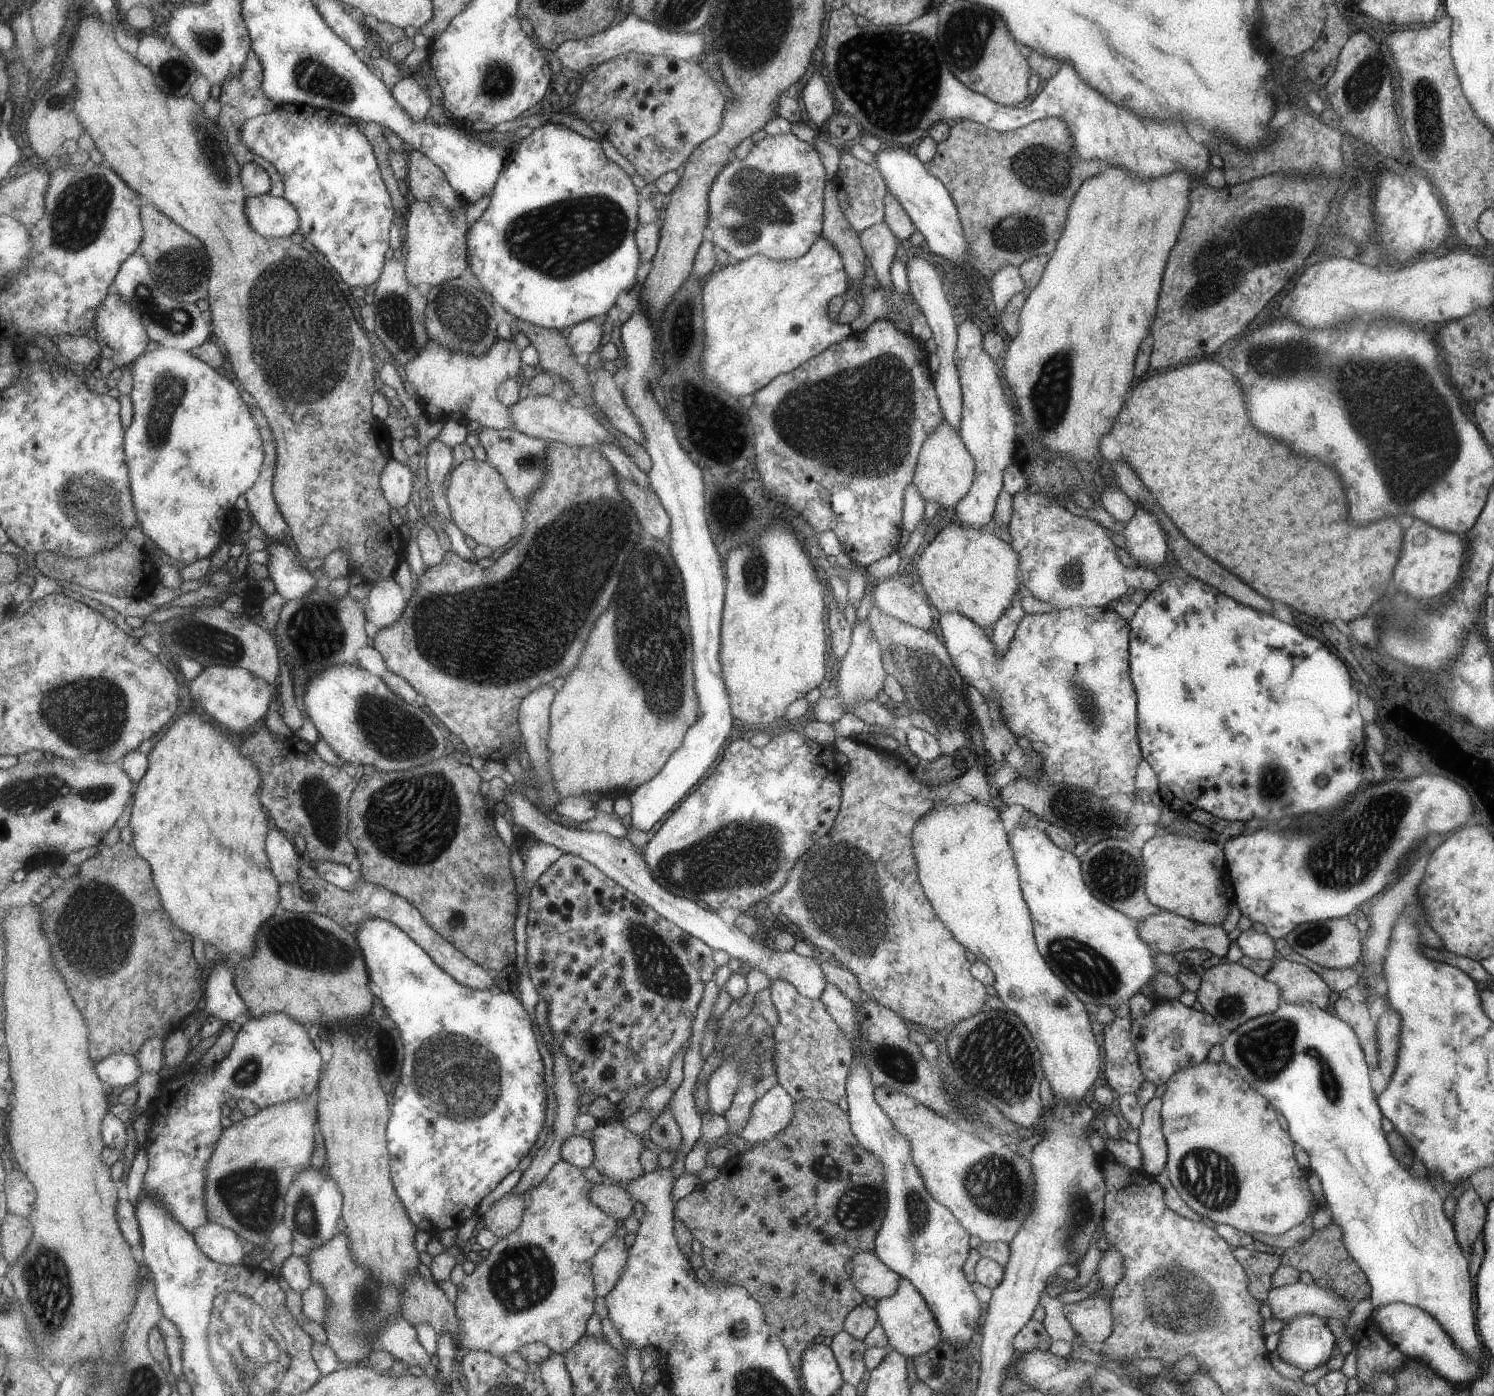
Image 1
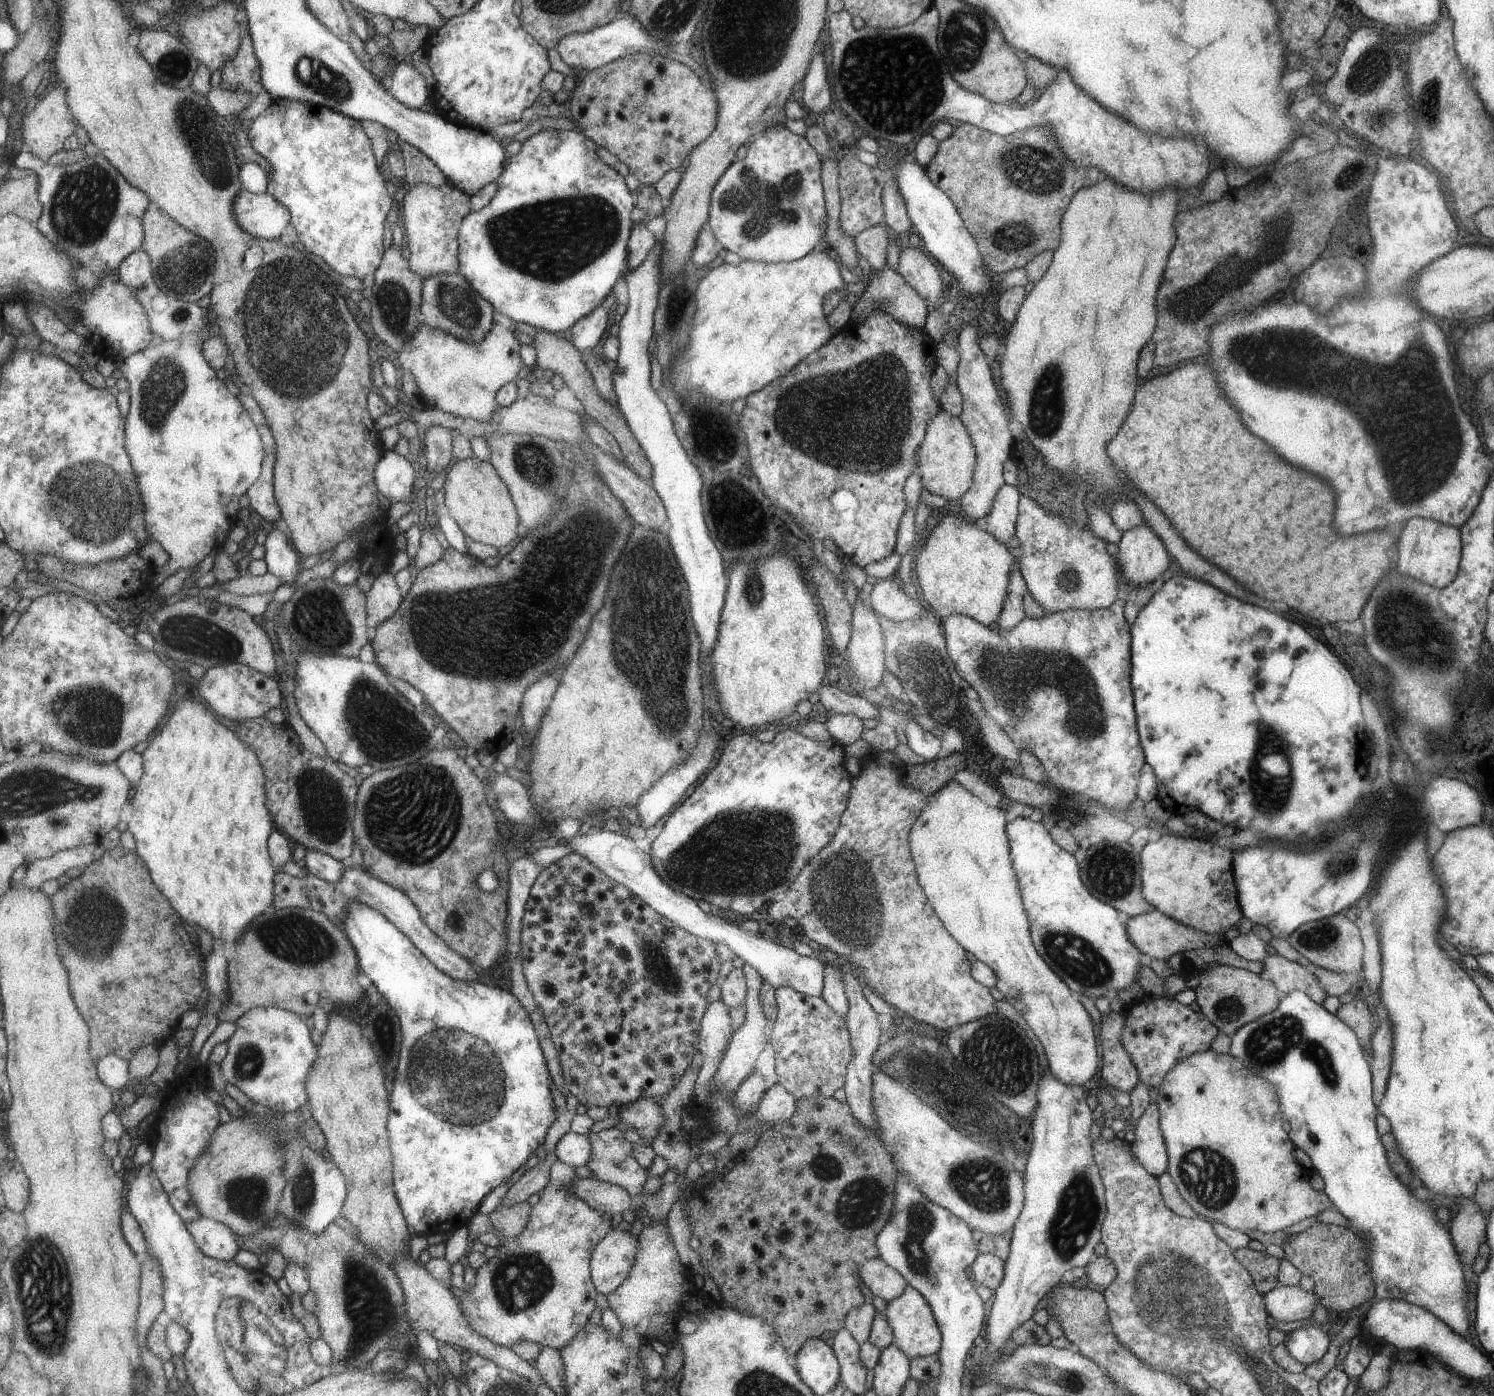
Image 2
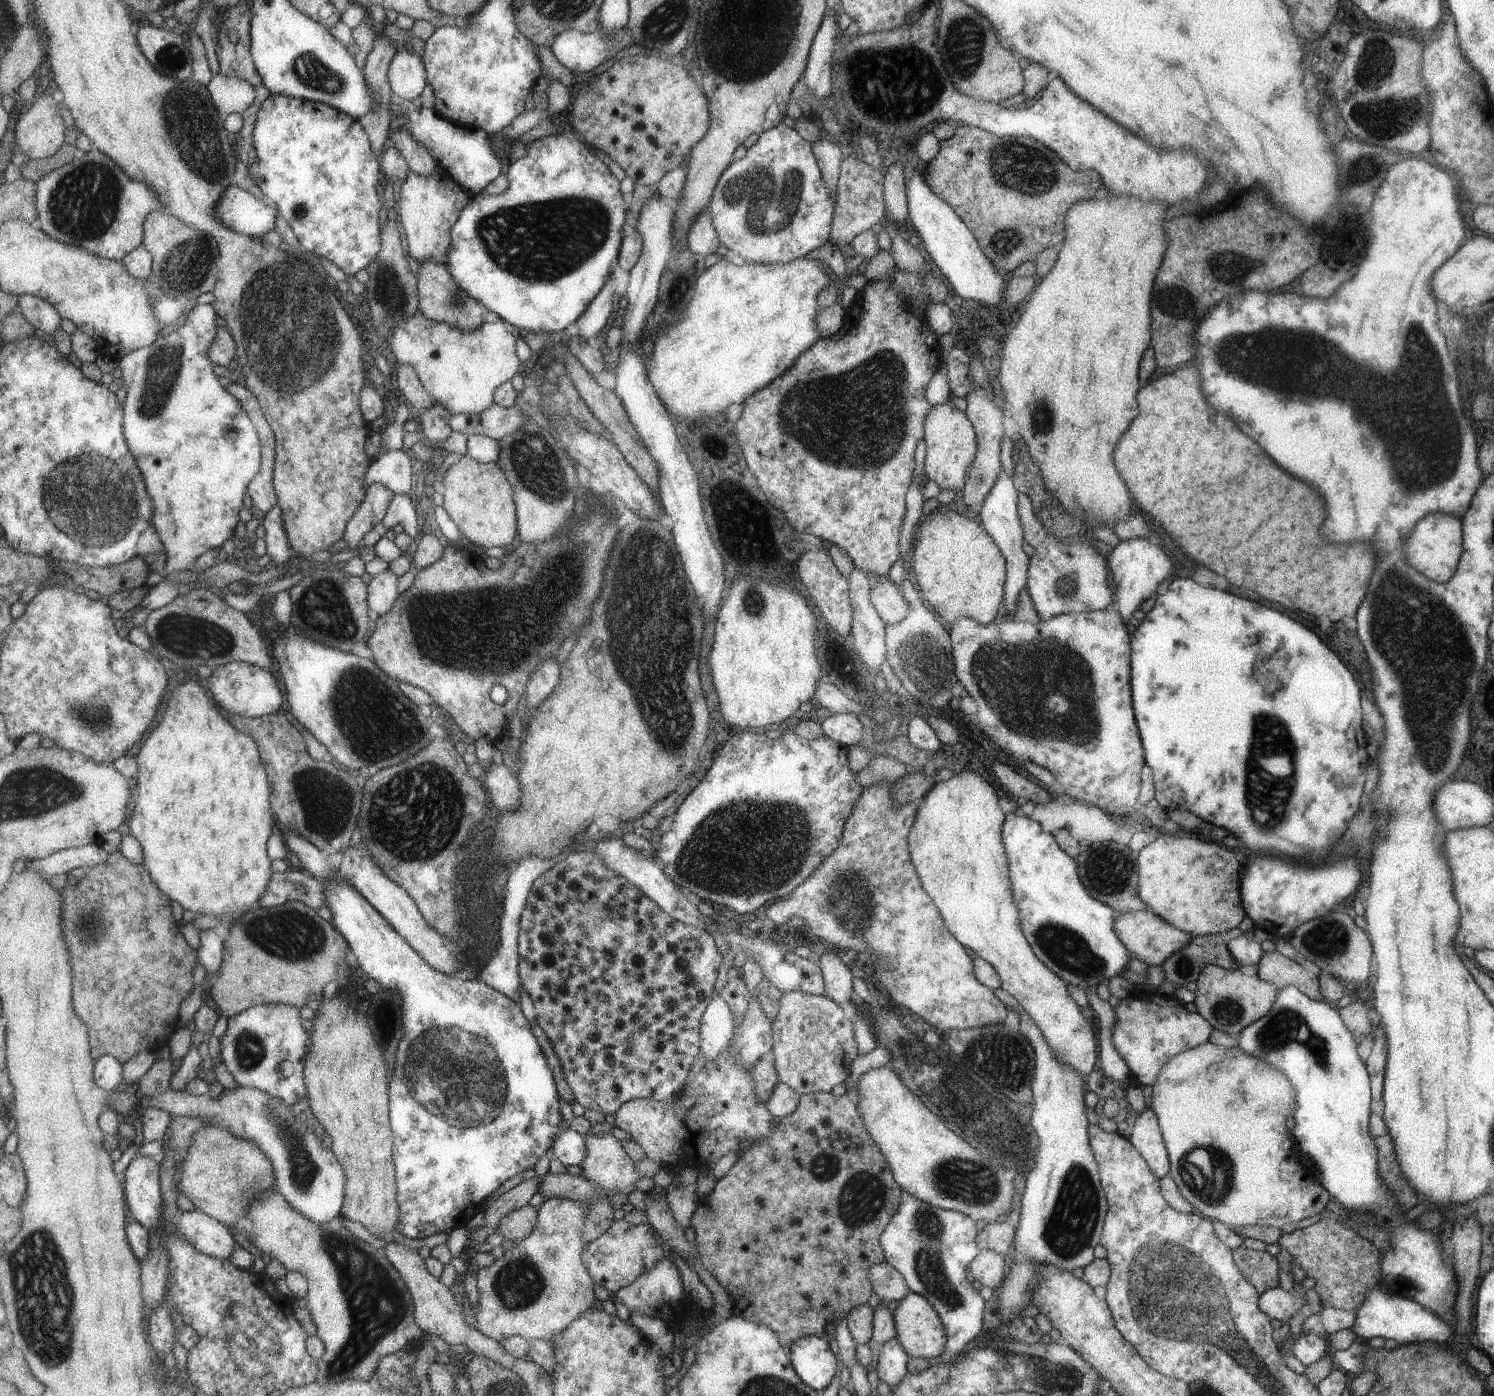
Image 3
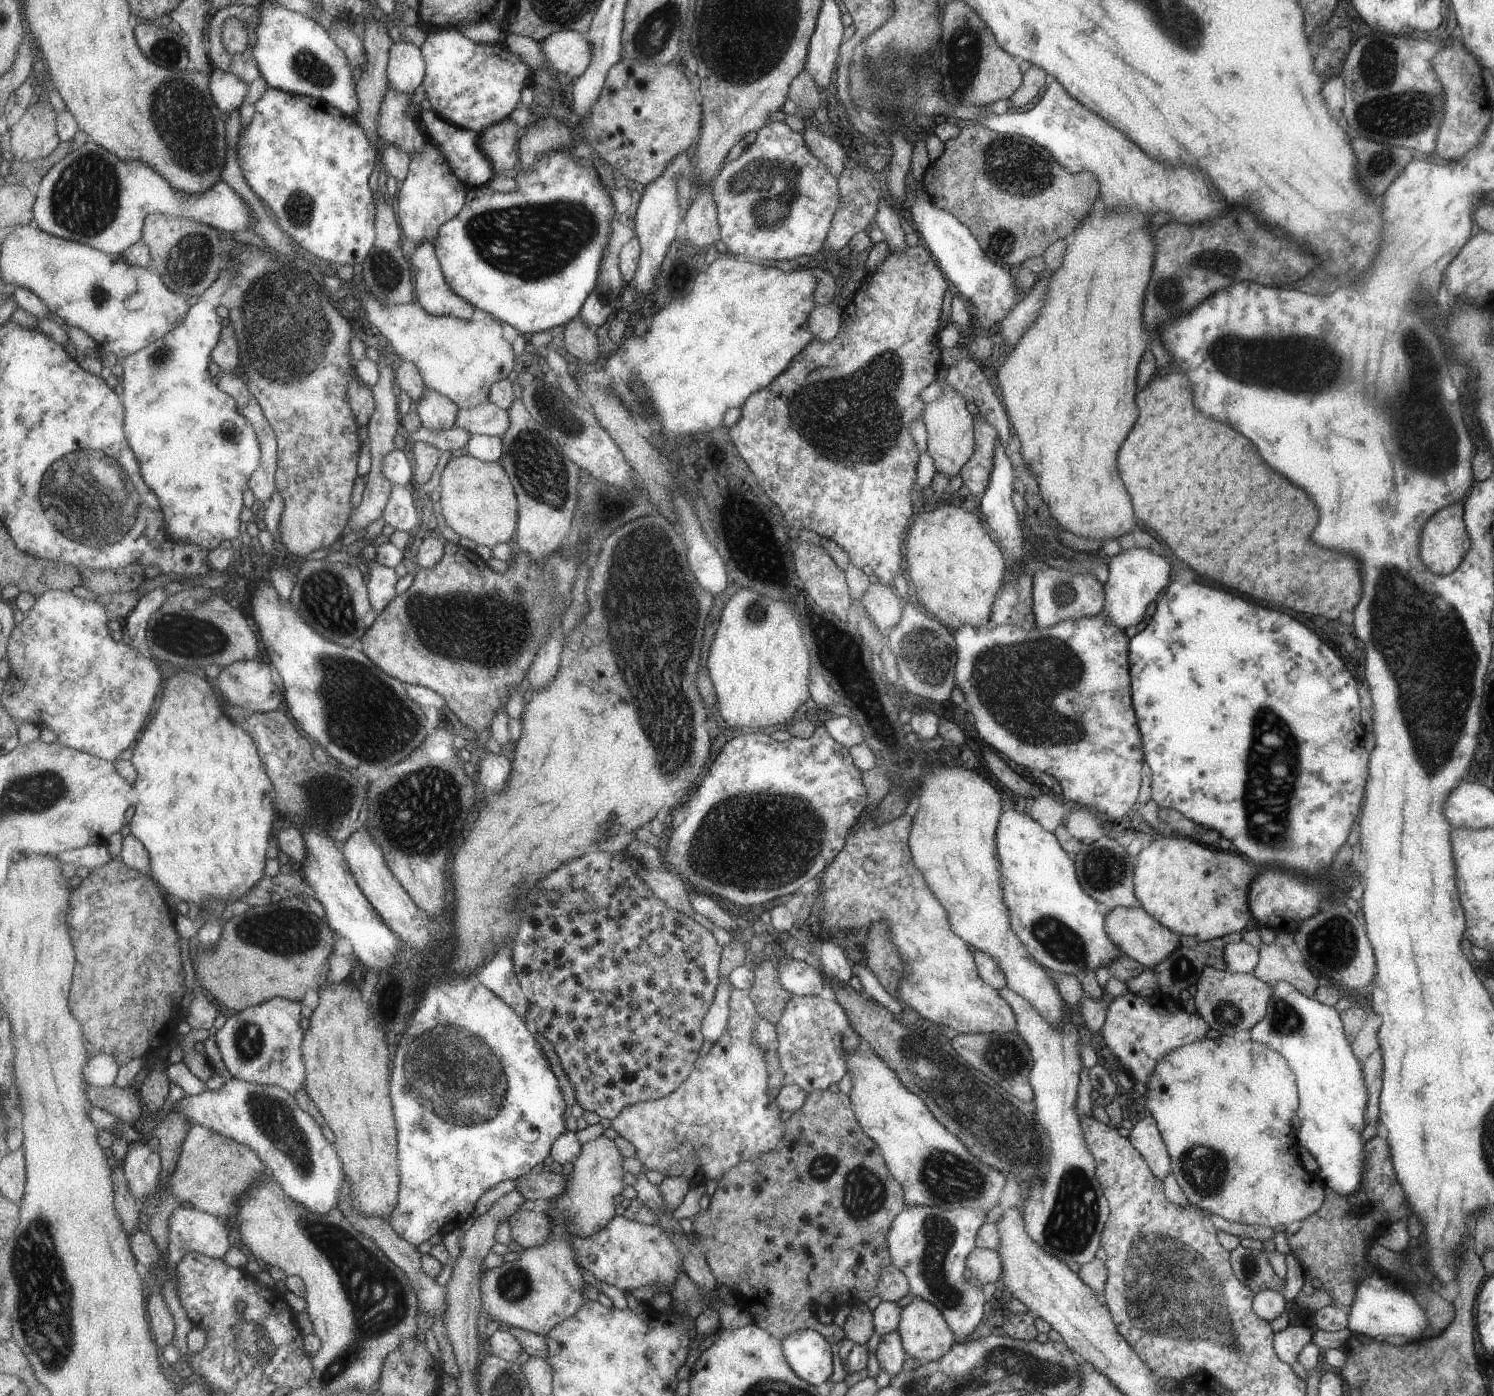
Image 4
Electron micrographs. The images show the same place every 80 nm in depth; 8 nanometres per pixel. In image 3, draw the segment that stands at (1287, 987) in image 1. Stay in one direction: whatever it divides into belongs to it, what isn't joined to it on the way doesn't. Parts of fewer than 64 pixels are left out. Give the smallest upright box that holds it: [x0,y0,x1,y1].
[1255,952,1321,1001]

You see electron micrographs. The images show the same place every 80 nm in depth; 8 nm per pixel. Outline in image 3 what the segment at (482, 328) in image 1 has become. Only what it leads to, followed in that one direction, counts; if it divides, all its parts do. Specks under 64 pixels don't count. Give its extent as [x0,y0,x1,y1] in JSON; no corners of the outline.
[418,259,489,331]

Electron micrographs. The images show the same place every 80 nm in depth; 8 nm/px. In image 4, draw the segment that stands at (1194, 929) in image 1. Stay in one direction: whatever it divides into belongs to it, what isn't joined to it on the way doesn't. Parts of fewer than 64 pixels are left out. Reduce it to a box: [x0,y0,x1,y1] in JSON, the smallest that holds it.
[1105,906,1180,969]

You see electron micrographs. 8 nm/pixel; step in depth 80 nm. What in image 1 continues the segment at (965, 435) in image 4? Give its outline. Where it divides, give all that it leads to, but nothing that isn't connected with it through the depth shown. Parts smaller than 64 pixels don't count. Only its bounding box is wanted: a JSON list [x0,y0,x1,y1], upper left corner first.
[912,421,975,508]

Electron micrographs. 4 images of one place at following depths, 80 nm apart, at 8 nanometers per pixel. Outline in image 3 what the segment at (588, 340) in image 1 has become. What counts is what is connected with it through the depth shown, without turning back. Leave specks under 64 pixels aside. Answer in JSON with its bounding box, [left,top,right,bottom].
[577,273,617,339]

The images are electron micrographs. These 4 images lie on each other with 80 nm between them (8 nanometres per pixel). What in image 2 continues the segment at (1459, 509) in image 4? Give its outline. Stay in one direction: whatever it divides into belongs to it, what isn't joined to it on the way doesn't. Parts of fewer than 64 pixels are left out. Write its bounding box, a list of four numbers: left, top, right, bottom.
[1395,518,1463,589]

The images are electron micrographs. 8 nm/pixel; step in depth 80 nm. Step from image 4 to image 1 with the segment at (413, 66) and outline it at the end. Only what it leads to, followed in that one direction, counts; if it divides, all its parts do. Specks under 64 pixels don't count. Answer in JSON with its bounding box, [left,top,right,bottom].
[392,73,433,122]

